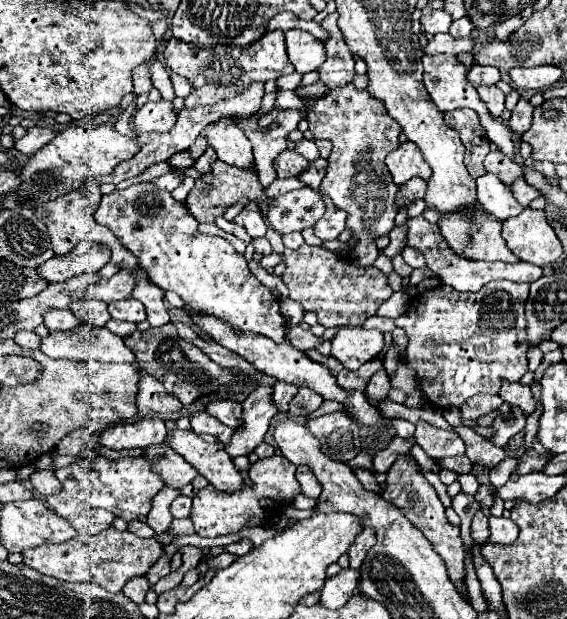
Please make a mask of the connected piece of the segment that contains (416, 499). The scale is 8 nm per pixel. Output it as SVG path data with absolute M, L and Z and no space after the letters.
M406 454L406 456L398 456L398 460L392 464L392 468L388 470L386 476L386 490L384 490L384 500L392 502L396 508L400 508L404 512L404 516L412 522L412 526L416 526L430 542L432 548L442 556L442 560L446 562L448 568L448 576L454 582L456 590L460 594L468 594L468 586L466 586L466 554L468 550L464 548L464 542L460 538L460 528L450 524L446 520L444 514L444 506L436 496L436 490L432 484L428 484L428 480L418 472L418 464L416 460Z

